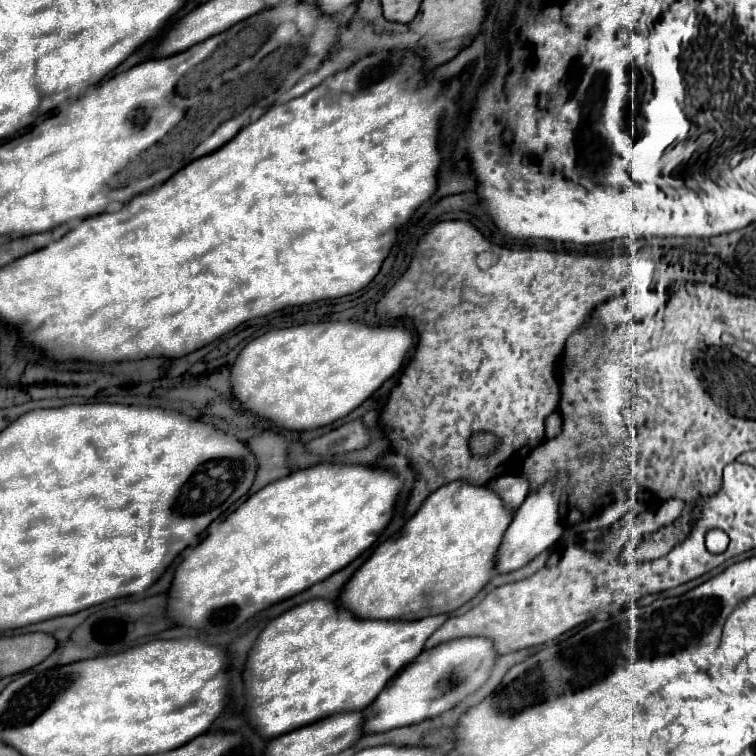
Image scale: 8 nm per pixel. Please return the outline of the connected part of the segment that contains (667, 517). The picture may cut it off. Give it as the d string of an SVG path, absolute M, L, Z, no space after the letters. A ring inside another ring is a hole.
M668 500L660 504L660 524L670 526L674 520L678 520L684 512L684 502L680 500Z

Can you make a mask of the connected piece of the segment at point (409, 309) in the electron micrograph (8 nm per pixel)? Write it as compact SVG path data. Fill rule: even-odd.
M448 220L448 222L438 222L436 226L430 228L430 232L418 242L414 260L410 264L410 268L404 272L404 276L388 290L388 294L378 302L378 314L380 316L410 316L416 324L416 332L418 332L418 346L414 352L412 362L408 364L408 368L404 370L398 386L392 390L382 414L380 414L380 422L382 426L392 434L390 442L392 446L410 458L412 466L418 470L418 480L416 486L410 494L408 506L406 506L406 516L410 518L412 514L418 512L418 508L422 506L422 502L440 486L454 482L454 480L468 480L472 484L486 484L498 476L504 474L518 474L520 464L524 462L524 456L528 456L538 444L544 442L544 422L546 418L556 412L558 402L560 402L560 358L564 352L564 342L568 340L568 336L578 330L592 314L592 310L614 298L620 296L626 288L628 288L628 260L626 256L592 256L592 254L576 254L576 252L548 252L548 250L534 250L534 248L522 248L522 250L508 250L502 248L498 244L492 244L476 226L472 226L470 222L464 220ZM476 432L494 432L500 442L498 442L498 450L490 456L472 456L468 450L468 438Z

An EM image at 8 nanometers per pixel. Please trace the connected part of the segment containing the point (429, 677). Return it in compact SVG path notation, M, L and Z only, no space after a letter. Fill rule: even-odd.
M482 636L456 638L424 650L380 692L378 700L366 708L366 734L418 724L452 710L488 682L496 658L494 642Z

